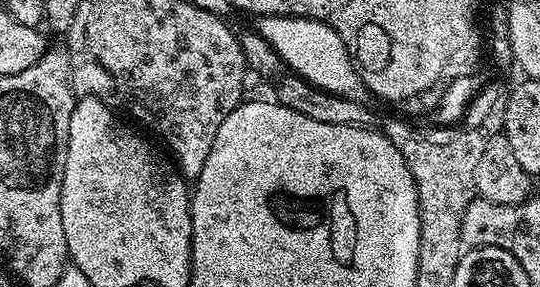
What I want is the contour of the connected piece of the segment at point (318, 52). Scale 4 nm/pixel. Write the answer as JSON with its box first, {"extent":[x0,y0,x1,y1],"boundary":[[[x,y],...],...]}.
{"extent":[256,16,367,101],"boundary":[[[261,16],[257,19],[256,30],[280,54],[283,63],[295,75],[316,88],[346,97],[350,101],[367,101],[366,84],[353,57],[348,54],[340,36],[326,23],[300,16]]]}

